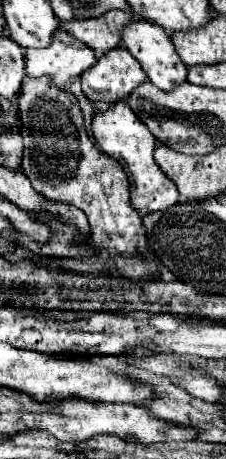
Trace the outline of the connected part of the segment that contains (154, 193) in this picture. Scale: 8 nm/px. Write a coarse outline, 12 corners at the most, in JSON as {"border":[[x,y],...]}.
{"border":[[118,101],[92,117],[106,155],[128,173],[136,211],[162,211],[178,187],[152,157],[152,133]]}

